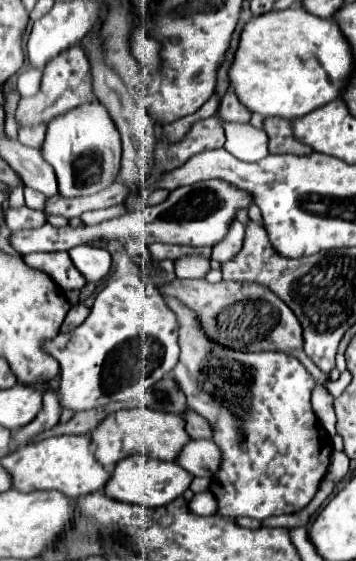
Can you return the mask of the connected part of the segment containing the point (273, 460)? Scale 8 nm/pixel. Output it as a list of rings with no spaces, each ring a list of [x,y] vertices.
[[[164,295],[164,301],[178,319],[180,361],[172,369],[172,379],[180,383],[180,389],[188,399],[188,409],[196,411],[210,423],[212,441],[222,453],[220,471],[216,471],[210,483],[210,491],[218,501],[218,513],[222,517],[242,515],[262,521],[272,515],[296,513],[304,509],[316,495],[332,455],[330,435],[324,431],[324,427],[320,427],[320,421],[310,405],[310,395],[316,385],[312,375],[298,359],[282,351],[242,353],[220,343],[212,343],[212,339],[206,339],[200,319],[196,319],[196,311],[182,307],[178,299],[168,295]]]

